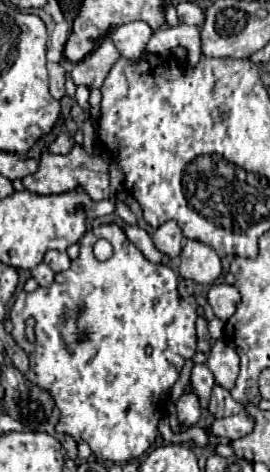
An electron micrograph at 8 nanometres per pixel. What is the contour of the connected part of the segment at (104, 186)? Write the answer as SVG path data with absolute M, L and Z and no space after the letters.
M75 145L69 155L43 153L41 161L39 161L39 171L35 175L25 177L23 185L27 187L27 191L39 193L39 195L67 193L67 191L75 191L75 189L81 187L91 197L91 201L95 201L95 203L111 197L111 193L109 193L109 167L107 167L107 161L101 155L89 155L83 149L83 145Z

